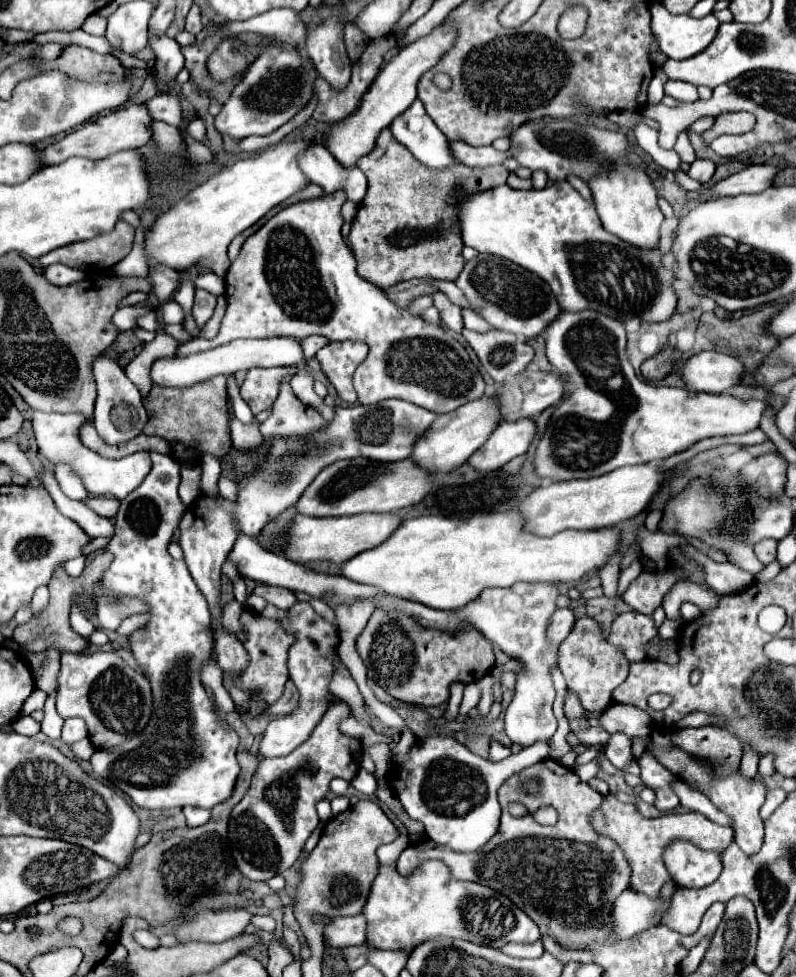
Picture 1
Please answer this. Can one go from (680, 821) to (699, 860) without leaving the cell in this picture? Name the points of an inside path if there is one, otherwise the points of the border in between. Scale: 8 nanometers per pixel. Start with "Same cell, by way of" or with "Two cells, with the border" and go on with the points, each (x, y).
Two cells, with the border (673, 881), (663, 857), (666, 848), (672, 842), (683, 840), (691, 842), (702, 850), (722, 853)

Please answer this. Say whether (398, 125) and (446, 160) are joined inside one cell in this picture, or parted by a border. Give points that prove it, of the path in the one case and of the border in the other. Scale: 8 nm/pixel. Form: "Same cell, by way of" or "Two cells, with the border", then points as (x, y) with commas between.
Same cell, by way of (398, 129)

